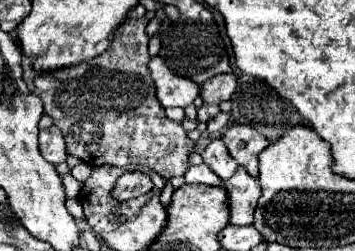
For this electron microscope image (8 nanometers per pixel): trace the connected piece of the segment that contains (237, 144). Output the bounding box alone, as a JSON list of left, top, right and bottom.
[222,126,270,176]

